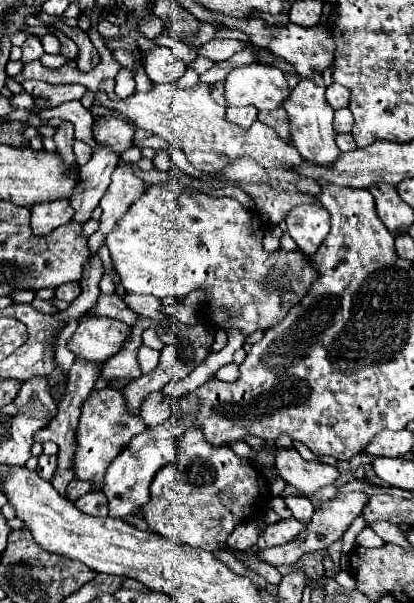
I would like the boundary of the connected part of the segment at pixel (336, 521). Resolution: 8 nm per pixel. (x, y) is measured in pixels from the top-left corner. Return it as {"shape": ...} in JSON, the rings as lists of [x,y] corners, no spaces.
{"shape":[[[351,492],[351,494],[339,494],[337,498],[333,498],[329,504],[325,504],[323,508],[319,508],[311,520],[311,524],[291,542],[291,544],[283,544],[283,546],[273,546],[273,548],[265,548],[259,552],[259,556],[263,560],[269,560],[269,564],[273,566],[281,566],[281,564],[293,564],[297,562],[305,552],[313,552],[313,550],[323,550],[327,548],[331,542],[335,542],[341,534],[345,534],[345,530],[349,528],[349,524],[353,522],[355,516],[361,514],[363,504],[367,504],[369,496],[363,492]]]}

